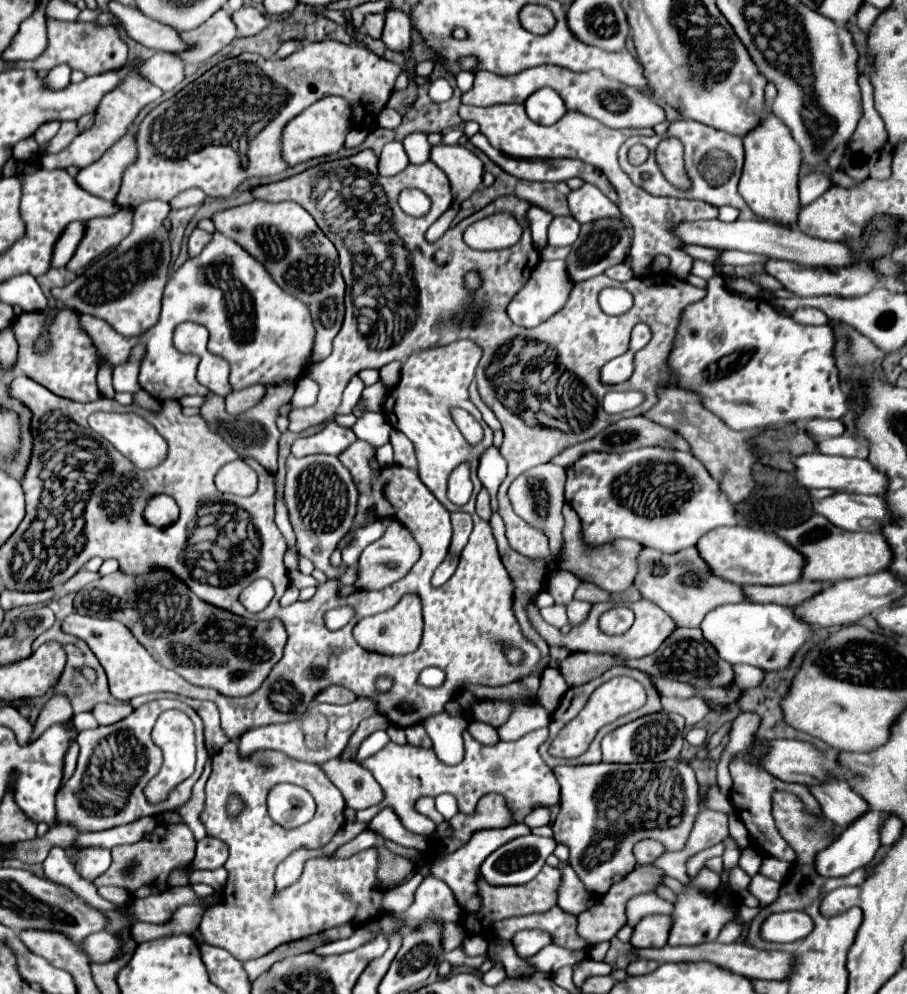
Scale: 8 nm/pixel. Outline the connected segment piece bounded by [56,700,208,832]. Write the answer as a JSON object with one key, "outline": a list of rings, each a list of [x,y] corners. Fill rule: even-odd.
{"outline":[[[152,700],[152,702],[146,702],[140,708],[136,708],[128,718],[124,718],[116,724],[98,726],[98,728],[92,728],[92,730],[78,732],[76,742],[80,746],[76,772],[58,790],[56,800],[58,800],[58,820],[60,822],[74,820],[74,824],[78,828],[82,828],[84,832],[94,832],[96,828],[106,830],[106,828],[114,828],[114,826],[120,826],[120,824],[134,822],[142,816],[156,816],[156,814],[174,810],[176,806],[184,804],[190,798],[190,790],[192,790],[194,782],[200,778],[204,762],[208,758],[206,748],[204,748],[204,738],[202,738],[202,720],[198,718],[198,714],[190,706],[186,706],[180,700]],[[166,708],[184,708],[184,714],[188,714],[188,718],[194,722],[198,762],[196,762],[196,772],[190,778],[186,778],[186,782],[178,784],[164,802],[152,804],[152,802],[146,800],[144,788],[150,782],[150,778],[160,772],[162,754],[160,754],[160,748],[152,742],[150,730],[154,726],[156,718],[160,716],[160,712],[164,712]]]}

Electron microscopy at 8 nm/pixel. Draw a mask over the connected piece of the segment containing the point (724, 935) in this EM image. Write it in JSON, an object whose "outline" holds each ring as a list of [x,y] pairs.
{"outline":[[[732,922],[732,924],[724,926],[724,930],[720,932],[718,940],[720,940],[720,942],[734,942],[734,940],[740,936],[740,932],[742,932],[742,924]]]}

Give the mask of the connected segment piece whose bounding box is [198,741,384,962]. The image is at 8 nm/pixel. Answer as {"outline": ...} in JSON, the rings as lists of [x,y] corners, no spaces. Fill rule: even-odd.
{"outline":[[[236,741],[227,742],[212,760],[214,768],[206,782],[206,802],[200,820],[206,826],[208,836],[220,838],[228,844],[229,858],[224,865],[228,878],[222,900],[205,911],[198,927],[206,944],[224,948],[236,960],[244,962],[264,956],[264,952],[270,952],[276,944],[308,938],[328,928],[356,922],[358,912],[370,904],[374,904],[374,920],[384,914],[384,888],[378,884],[376,876],[376,848],[356,852],[344,860],[336,860],[332,856],[312,858],[306,862],[298,882],[282,890],[276,888],[274,870],[290,852],[298,848],[313,850],[326,846],[346,822],[345,800],[340,790],[326,780],[326,774],[319,766],[292,760],[282,752],[254,752],[250,756],[242,756]],[[264,762],[272,764],[272,768],[264,770],[260,766]],[[280,782],[298,784],[314,796],[314,817],[292,830],[276,824],[266,812],[268,788]],[[230,794],[238,794],[246,804],[242,816],[232,820],[228,820],[226,814],[226,800]]]}

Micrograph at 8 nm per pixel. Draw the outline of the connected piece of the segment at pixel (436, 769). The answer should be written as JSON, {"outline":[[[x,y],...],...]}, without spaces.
{"outline":[[[540,728],[536,732],[530,732],[522,736],[516,742],[498,742],[496,746],[484,748],[478,744],[468,730],[464,730],[464,760],[456,766],[448,766],[436,758],[436,752],[416,748],[410,744],[394,744],[388,742],[382,750],[372,754],[366,760],[360,760],[360,766],[368,768],[376,782],[382,786],[384,800],[356,812],[356,822],[370,822],[382,808],[390,806],[398,814],[400,822],[406,830],[414,834],[432,836],[436,830],[436,824],[432,824],[430,818],[414,812],[414,802],[420,796],[438,796],[442,792],[448,792],[456,798],[458,810],[462,814],[476,812],[476,804],[486,794],[500,794],[508,802],[508,810],[512,812],[514,822],[522,822],[536,806],[558,806],[560,804],[560,786],[556,778],[552,776],[552,770],[544,764],[538,748],[548,738],[548,728]]]}

